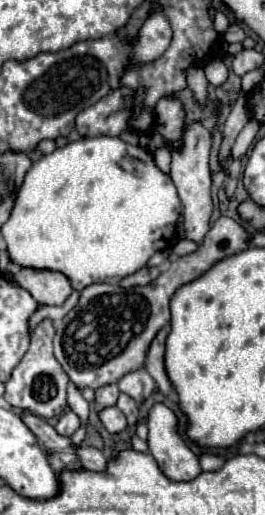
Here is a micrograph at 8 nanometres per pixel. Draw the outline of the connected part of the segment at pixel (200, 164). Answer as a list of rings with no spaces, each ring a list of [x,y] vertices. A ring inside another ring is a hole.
[[[188,123],[184,131],[184,147],[180,151],[172,151],[172,169],[170,177],[178,189],[178,197],[182,201],[182,215],[184,215],[184,237],[192,239],[196,243],[202,243],[204,235],[210,229],[210,215],[212,215],[212,197],[210,197],[210,167],[208,167],[208,157],[210,157],[210,145],[212,145],[212,135],[200,125],[200,123]]]

